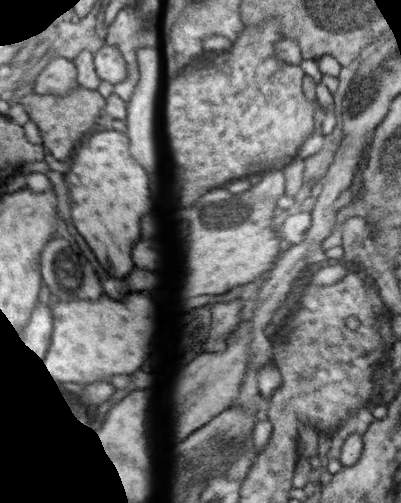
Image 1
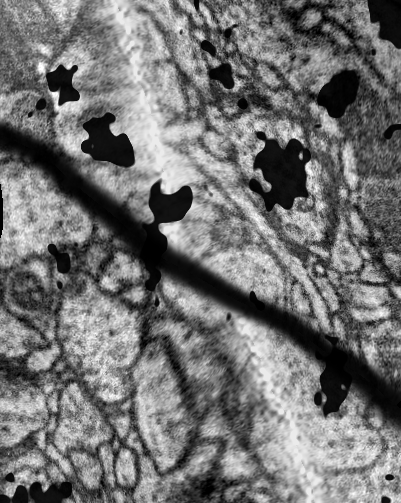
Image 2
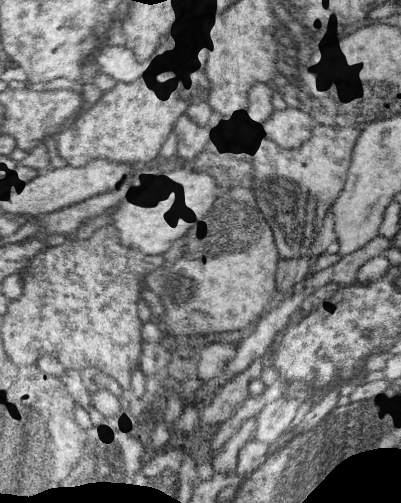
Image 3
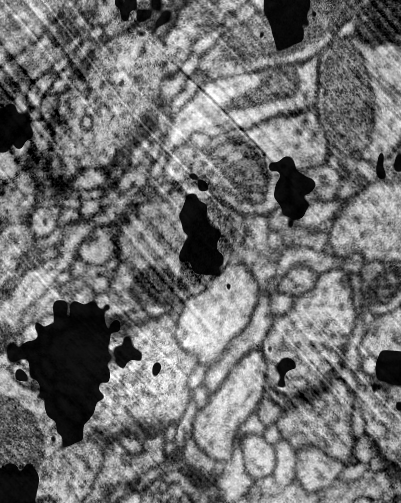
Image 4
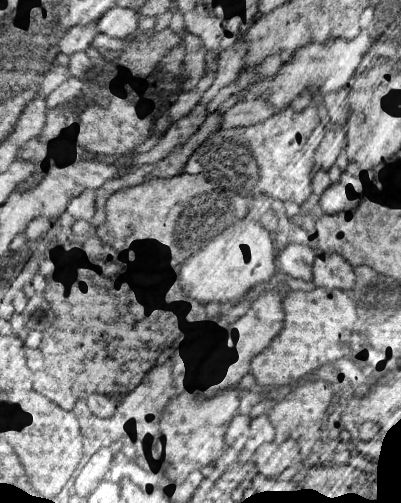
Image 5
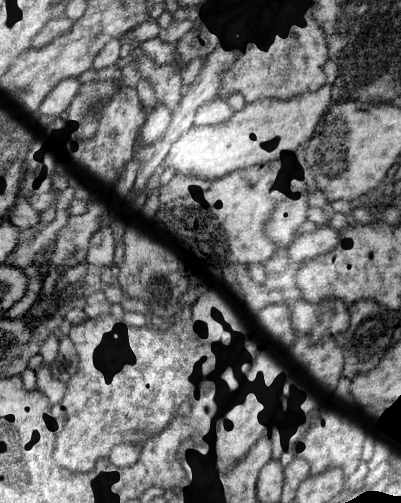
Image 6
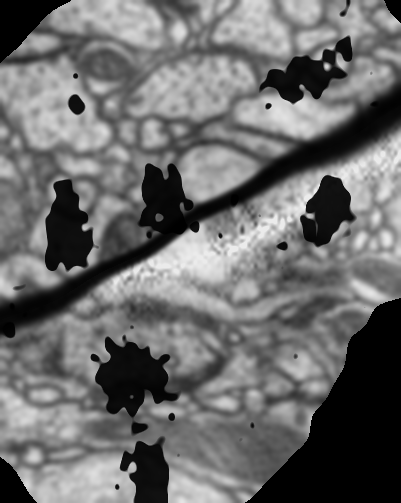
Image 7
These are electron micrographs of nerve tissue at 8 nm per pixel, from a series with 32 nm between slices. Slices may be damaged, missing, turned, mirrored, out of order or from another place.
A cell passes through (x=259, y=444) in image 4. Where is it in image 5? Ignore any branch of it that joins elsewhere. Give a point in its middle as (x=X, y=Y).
(x=238, y=431)

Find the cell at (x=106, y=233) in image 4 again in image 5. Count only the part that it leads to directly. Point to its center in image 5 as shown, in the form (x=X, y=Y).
(x=82, y=208)

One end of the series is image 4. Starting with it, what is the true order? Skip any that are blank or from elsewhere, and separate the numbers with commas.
4, 1, 7, 2, 3, 6, 5

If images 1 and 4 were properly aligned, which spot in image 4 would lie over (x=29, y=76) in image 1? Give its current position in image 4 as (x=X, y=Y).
(x=341, y=486)

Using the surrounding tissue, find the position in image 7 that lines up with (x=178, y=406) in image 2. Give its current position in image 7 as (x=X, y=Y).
(x=300, y=134)

